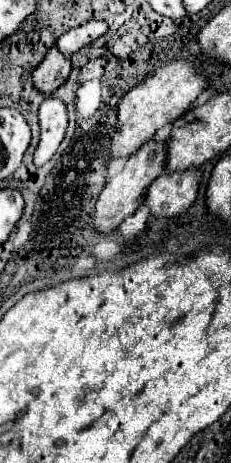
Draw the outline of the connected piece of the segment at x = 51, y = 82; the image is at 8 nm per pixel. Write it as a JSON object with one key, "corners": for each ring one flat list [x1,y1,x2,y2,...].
{"corners":[[53,45,41,65,33,71,33,85,41,93,53,93,59,85,67,81,71,73,71,61]]}

